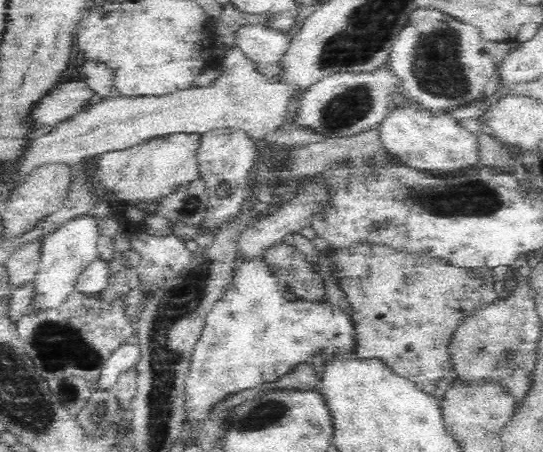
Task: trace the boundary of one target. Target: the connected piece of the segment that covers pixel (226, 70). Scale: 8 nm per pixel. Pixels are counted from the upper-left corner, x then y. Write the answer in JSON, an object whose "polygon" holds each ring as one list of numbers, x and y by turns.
{"polygon":[[237,42,230,45,230,49,221,59,223,73,213,81,211,86,183,89,166,93,161,96,116,96,104,98,101,102,89,106,78,112,74,117,55,125,54,129,30,143,28,155,17,176,16,185,20,184,26,173,40,165,65,164,76,168,85,158,98,156,112,151,123,151,148,142,152,138,167,136,173,133,204,133,210,129,220,129,222,126,243,129,254,140,267,138,272,130,282,122,286,113,287,98,290,97,290,88,282,84,280,78,264,78,256,74,257,67,246,54,237,46]]}

